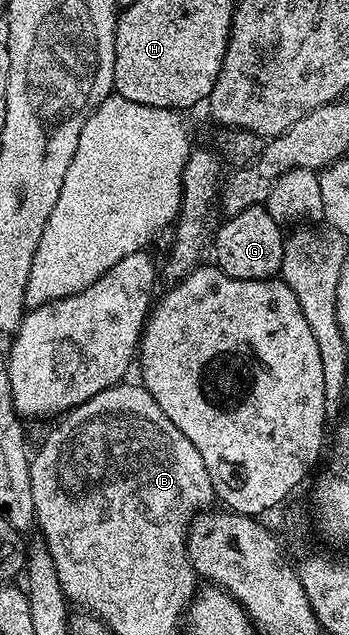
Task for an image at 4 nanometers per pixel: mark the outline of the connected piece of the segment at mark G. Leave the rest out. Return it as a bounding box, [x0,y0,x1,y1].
[214,205,285,280]

